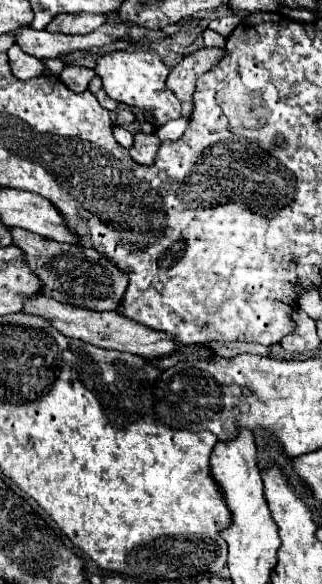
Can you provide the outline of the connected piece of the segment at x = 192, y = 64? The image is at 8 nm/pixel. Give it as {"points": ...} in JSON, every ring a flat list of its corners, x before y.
{"points":[[202,48,188,54,180,64,172,68,166,86,176,94,180,102,190,102,198,76,202,76,204,72,208,72,208,68,218,64,222,56,224,50,220,48]]}

